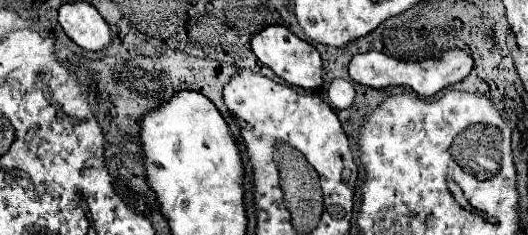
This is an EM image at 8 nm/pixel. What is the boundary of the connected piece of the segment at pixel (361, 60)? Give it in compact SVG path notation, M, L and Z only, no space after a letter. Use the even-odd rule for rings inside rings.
M448 50L442 52L440 56L432 58L432 60L424 60L424 62L402 62L396 60L392 56L386 56L382 52L366 52L366 54L356 54L350 60L350 78L362 86L370 86L370 88L388 88L388 86L404 86L412 92L416 92L422 98L434 96L440 90L462 82L472 70L472 56L462 52L462 50Z

